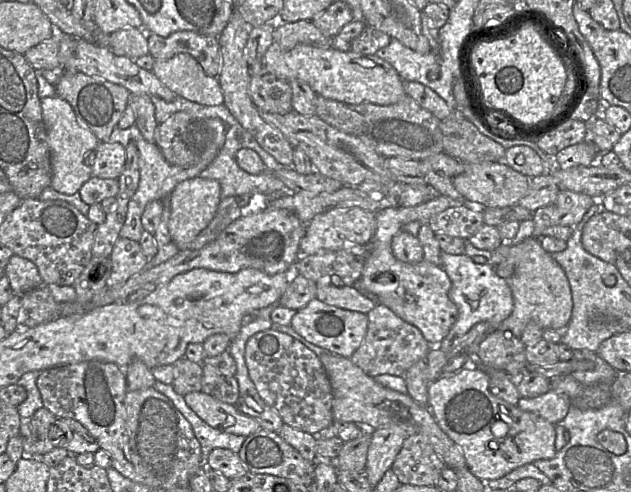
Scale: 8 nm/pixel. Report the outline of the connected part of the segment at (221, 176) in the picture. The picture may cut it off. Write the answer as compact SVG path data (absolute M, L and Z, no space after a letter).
M226 130L223 148L211 164L202 172L203 178L217 180L221 185L221 199L243 194L270 195L287 187L273 174L250 174L239 167L236 154L240 150L233 143L232 130Z

